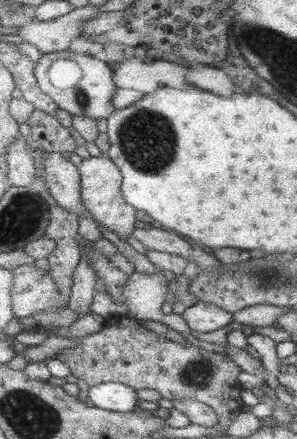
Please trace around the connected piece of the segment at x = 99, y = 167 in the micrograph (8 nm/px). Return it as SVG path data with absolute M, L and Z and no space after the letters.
M92 157L84 158L79 165L81 174L81 194L85 208L91 213L92 219L98 225L105 225L110 231L115 231L124 239L128 235L133 235L138 223L136 217L136 208L127 202L123 194L123 171L112 161L112 158L107 157Z

